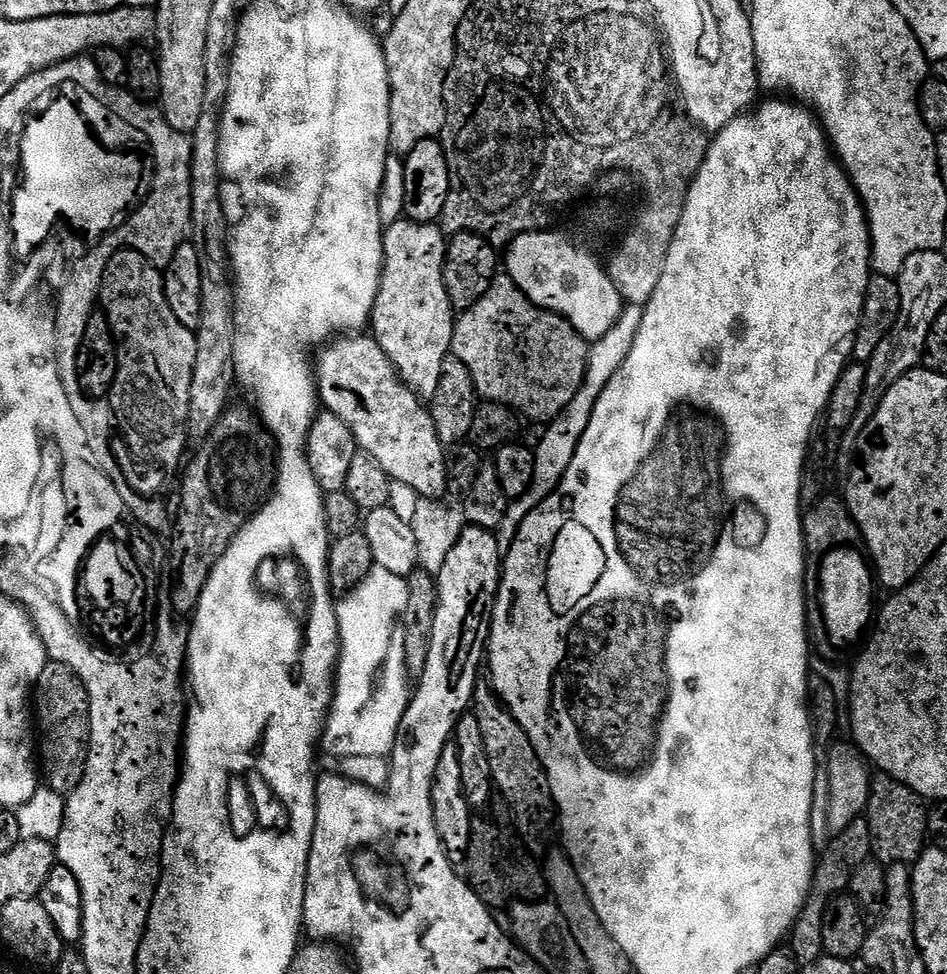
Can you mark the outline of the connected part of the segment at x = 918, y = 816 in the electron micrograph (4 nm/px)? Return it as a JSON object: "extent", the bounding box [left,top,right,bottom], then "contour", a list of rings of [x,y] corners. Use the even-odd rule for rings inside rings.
{"extent":[866,773,928,866],"contour":[[[877,773],[870,782],[866,809],[866,823],[871,838],[870,852],[873,859],[878,859],[882,866],[915,863],[926,844],[924,836],[927,837],[928,834],[927,813],[921,796],[890,775]]]}

